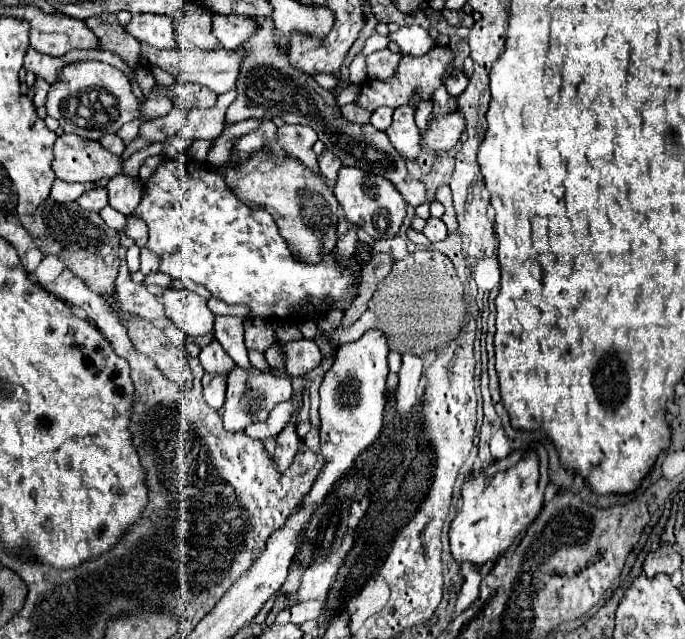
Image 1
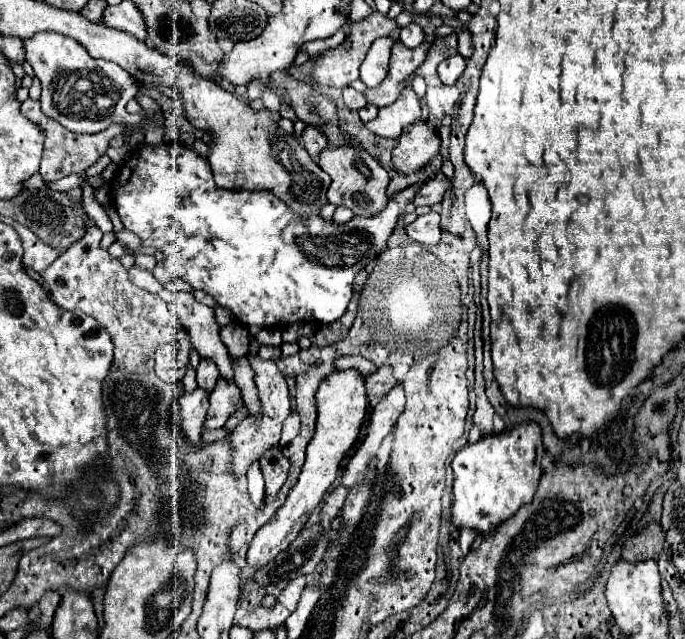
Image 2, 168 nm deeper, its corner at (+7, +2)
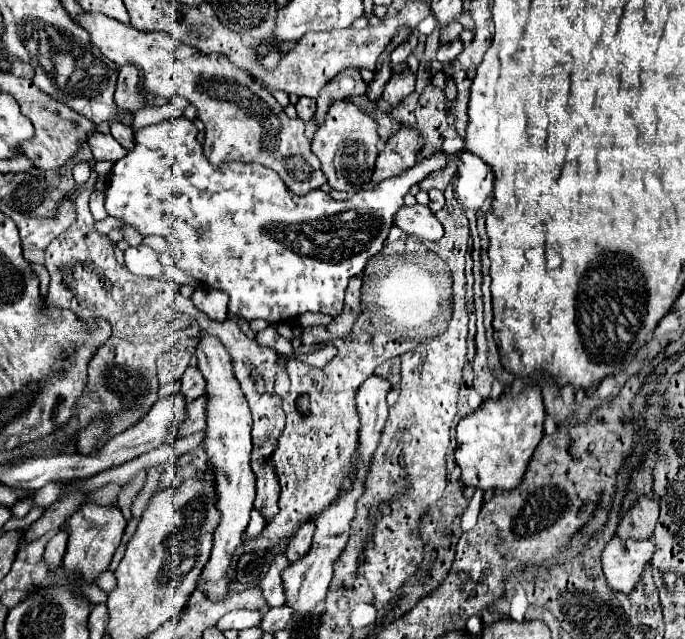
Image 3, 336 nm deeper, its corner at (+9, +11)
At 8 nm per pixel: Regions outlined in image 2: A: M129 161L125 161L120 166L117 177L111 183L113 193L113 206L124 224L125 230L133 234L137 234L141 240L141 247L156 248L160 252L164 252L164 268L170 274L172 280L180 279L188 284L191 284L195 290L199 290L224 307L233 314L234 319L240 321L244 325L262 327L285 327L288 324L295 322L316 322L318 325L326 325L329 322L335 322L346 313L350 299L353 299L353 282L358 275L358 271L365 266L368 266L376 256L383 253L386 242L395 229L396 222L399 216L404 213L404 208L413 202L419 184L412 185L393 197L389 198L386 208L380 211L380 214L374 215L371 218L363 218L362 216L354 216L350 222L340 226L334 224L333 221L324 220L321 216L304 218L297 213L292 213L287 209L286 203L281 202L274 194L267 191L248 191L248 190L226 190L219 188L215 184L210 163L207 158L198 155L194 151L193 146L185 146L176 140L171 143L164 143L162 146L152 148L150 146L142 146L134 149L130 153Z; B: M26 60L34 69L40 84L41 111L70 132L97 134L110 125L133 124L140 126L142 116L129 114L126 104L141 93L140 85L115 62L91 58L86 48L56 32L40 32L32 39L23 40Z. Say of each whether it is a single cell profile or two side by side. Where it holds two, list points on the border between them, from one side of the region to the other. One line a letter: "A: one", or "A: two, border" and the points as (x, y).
A: one
B: one

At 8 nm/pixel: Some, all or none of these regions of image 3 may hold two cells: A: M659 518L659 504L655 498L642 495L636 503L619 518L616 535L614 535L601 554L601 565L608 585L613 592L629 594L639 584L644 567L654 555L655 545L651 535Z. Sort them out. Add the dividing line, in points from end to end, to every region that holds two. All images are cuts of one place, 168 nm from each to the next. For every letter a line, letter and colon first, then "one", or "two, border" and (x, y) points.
A: two, border (616, 534), (621, 540), (627, 538), (649, 539)

